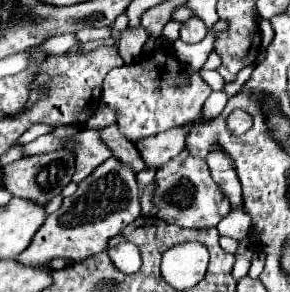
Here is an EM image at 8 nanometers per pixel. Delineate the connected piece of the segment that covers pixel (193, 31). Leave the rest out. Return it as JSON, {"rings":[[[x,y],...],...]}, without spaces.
{"rings":[[[193,16],[181,24],[181,40],[187,44],[201,42],[205,38],[205,34],[207,34],[207,28],[205,28],[203,20],[197,16]]]}

